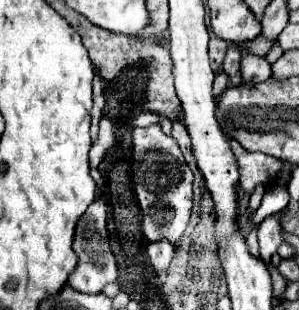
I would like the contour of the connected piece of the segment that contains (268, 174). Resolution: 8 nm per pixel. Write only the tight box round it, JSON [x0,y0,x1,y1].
[230,139,282,195]

